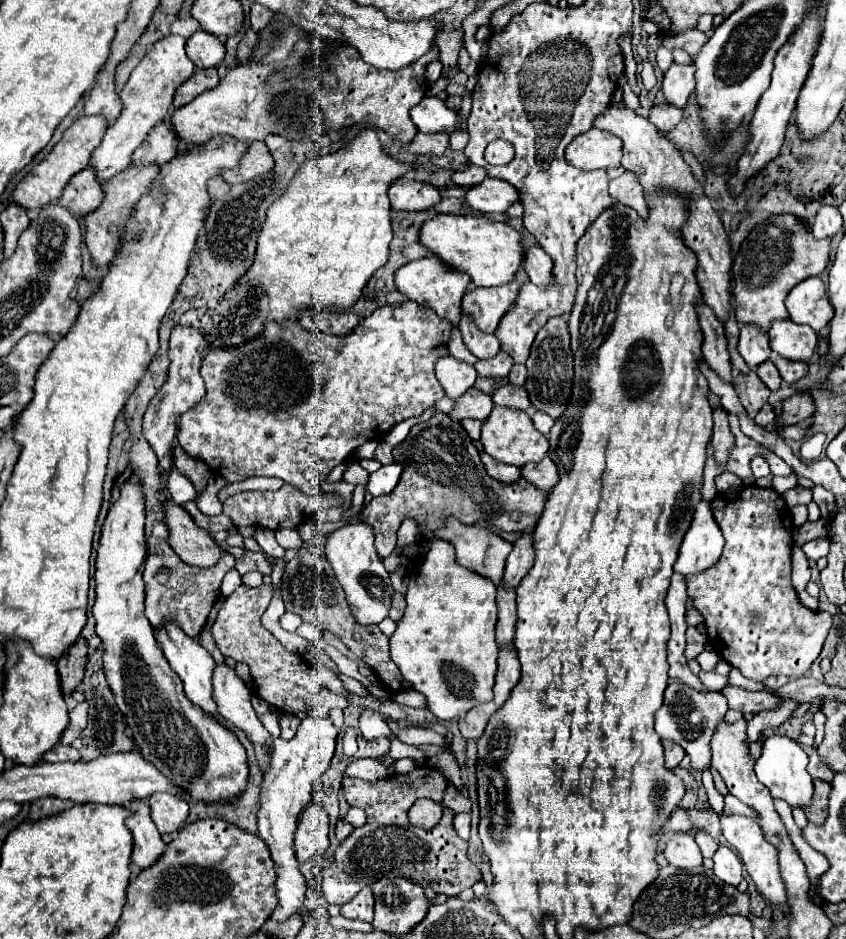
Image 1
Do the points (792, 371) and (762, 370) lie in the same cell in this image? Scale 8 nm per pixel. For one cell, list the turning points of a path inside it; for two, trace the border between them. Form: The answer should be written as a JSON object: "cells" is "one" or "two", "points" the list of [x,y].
{"cells":"two","points":[[771,358],[773,364],[775,364],[777,370],[779,371],[779,374],[781,375],[782,381]]}

